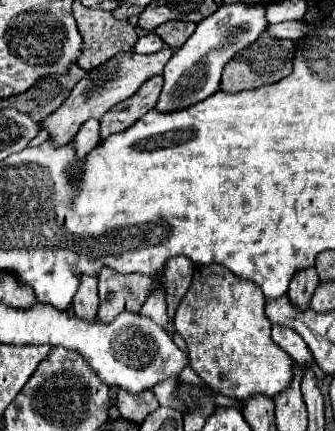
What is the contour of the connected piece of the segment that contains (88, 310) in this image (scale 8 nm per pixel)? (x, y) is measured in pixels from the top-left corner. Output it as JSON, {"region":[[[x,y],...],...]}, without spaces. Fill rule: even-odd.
{"region":[[[84,275],[80,279],[80,287],[72,299],[72,307],[76,317],[86,319],[86,321],[96,321],[96,311],[98,311],[98,289],[96,289],[98,279]]]}

